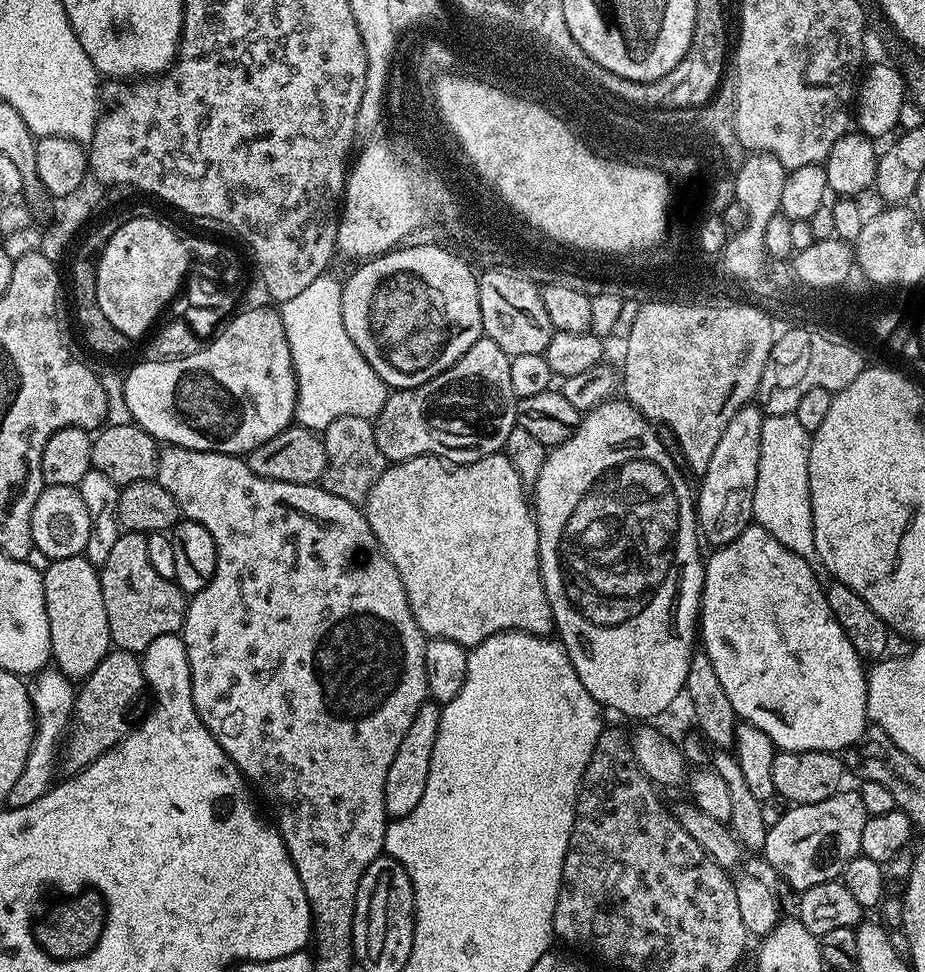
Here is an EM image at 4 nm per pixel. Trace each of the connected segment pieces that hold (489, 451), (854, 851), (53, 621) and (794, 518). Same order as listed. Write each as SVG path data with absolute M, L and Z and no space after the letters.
M482 338L478 342L474 342L474 346L470 346L470 350L466 350L466 354L462 354L462 358L458 362L454 362L454 366L450 366L442 374L430 378L425 384L420 384L417 388L398 388L389 391L386 406L382 406L382 410L374 417L374 438L378 438L378 448L382 450L382 454L389 462L409 460L419 456L443 456L451 464L469 464L487 456L497 455L503 449L506 438L510 438L510 430L517 427L516 401L514 386L510 386L510 358L504 353L502 346L498 346L498 342Z
M841 790L826 802L798 804L768 825L762 859L793 888L796 894L822 882L840 880L846 866L861 855L862 830L868 821L859 791Z
M84 555L51 561L44 572L44 593L46 618L50 622L51 663L66 679L82 682L113 647L97 565Z
M794 415L767 416L762 422L762 442L758 454L758 482L754 486L752 518L770 535L778 538L786 550L794 550L812 567L818 582L829 583L826 566L818 558L818 546L814 546L814 514L810 506L810 446L812 438Z

